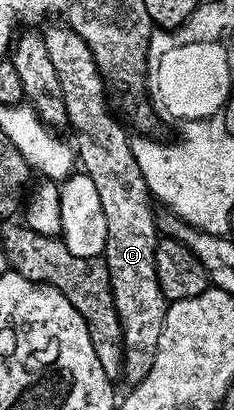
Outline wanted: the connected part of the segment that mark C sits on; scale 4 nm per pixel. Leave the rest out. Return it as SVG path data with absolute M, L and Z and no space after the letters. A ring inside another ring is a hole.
M53 23L43 29L47 55L51 55L51 63L55 67L55 75L59 79L59 87L63 87L63 103L67 111L68 128L73 128L72 144L75 146L75 157L80 168L95 182L95 188L103 206L103 216L107 219L107 243L103 260L109 278L111 291L115 299L115 311L121 324L121 342L123 343L123 359L121 371L124 380L135 386L147 379L147 371L155 364L155 351L159 351L159 335L163 335L165 310L167 302L159 287L159 275L155 275L155 247L159 240L157 228L158 214L153 213L154 200L151 198L147 183L143 179L143 171L139 171L139 163L133 154L133 141L125 134L125 129L113 118L113 113L105 103L106 84L103 82L99 67L93 58L93 52L83 43L81 36L64 23Z

